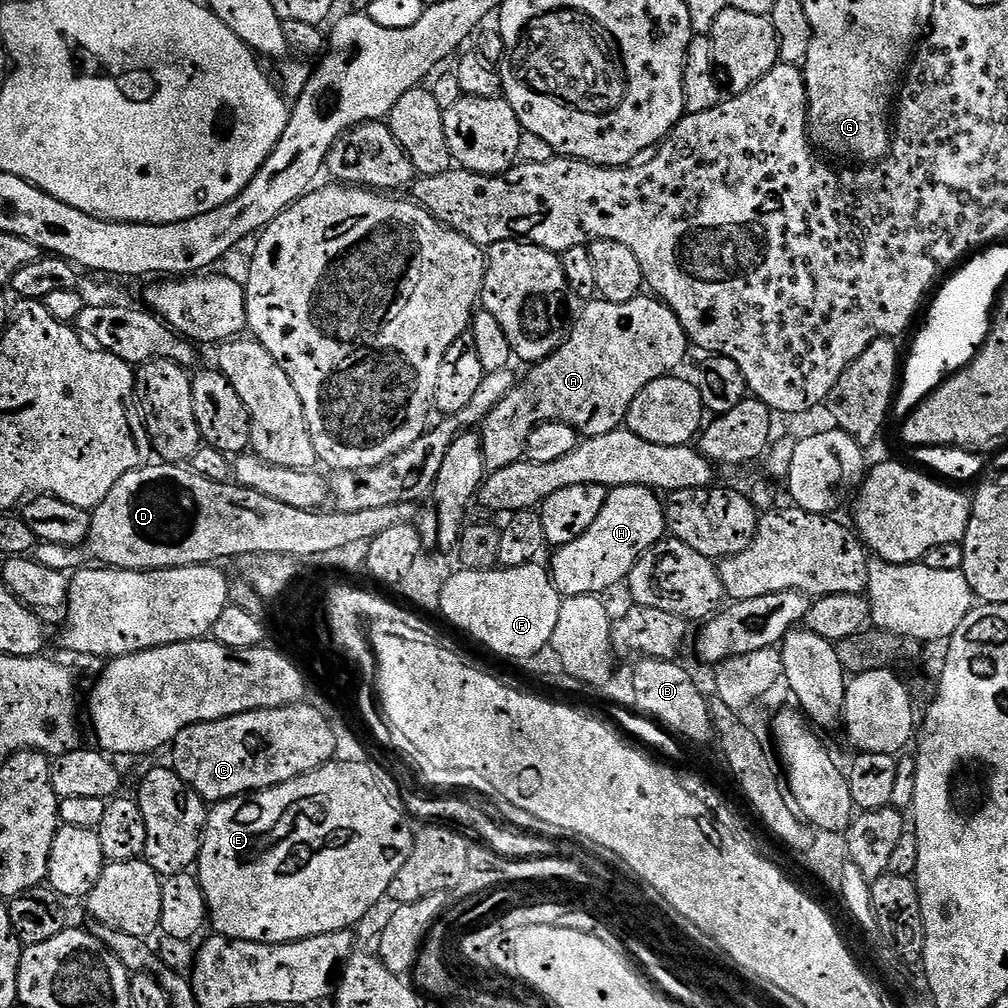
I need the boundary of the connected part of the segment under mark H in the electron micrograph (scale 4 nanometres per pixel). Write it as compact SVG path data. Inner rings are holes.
M622 486L613 488L608 493L605 505L591 523L590 528L580 537L566 545L557 547L552 553L552 564L550 563L550 575L554 586L560 591L561 597L576 595L604 594L607 588L615 584L623 585L634 566L655 546L659 540L666 536L666 504L653 489L642 486Z

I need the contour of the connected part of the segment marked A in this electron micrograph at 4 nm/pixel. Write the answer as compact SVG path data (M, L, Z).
M641 294L628 302L612 302L603 298L585 303L580 317L575 317L567 338L544 360L537 360L531 365L514 390L490 410L490 414L479 429L484 466L489 473L502 470L525 459L527 442L531 432L540 424L566 423L581 437L587 438L598 434L610 434L621 427L627 418L630 404L642 390L656 379L675 373L680 363L688 356L690 341L684 332L682 322L663 300L651 295Z

